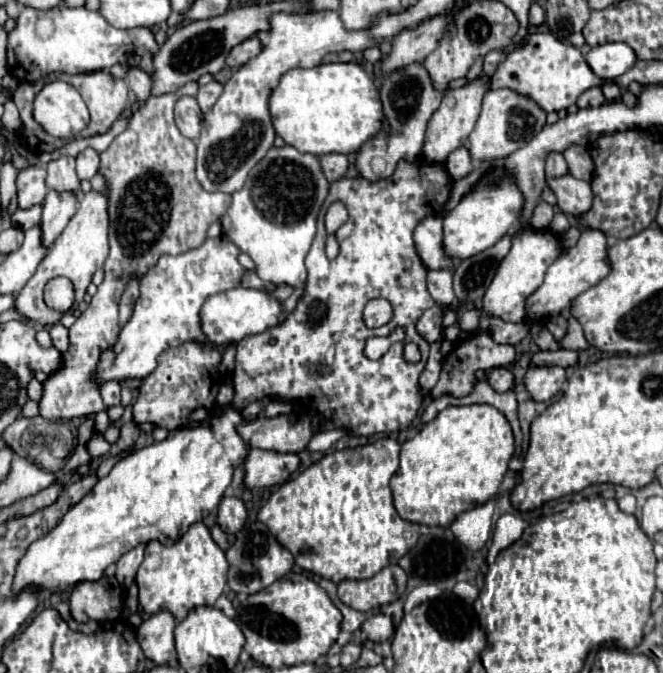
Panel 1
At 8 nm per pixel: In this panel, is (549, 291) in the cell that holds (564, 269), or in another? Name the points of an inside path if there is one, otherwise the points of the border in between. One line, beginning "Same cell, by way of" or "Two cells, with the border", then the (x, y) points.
Same cell, by way of (560, 284)

